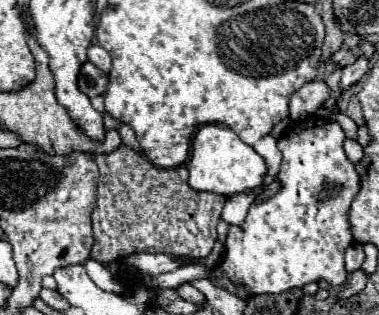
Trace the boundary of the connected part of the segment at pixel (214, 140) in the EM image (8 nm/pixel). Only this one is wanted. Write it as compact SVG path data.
M202 125L192 141L192 155L188 161L190 179L188 185L196 191L210 191L216 195L230 197L234 193L248 193L264 185L268 173L266 161L246 145L232 129L224 125Z

